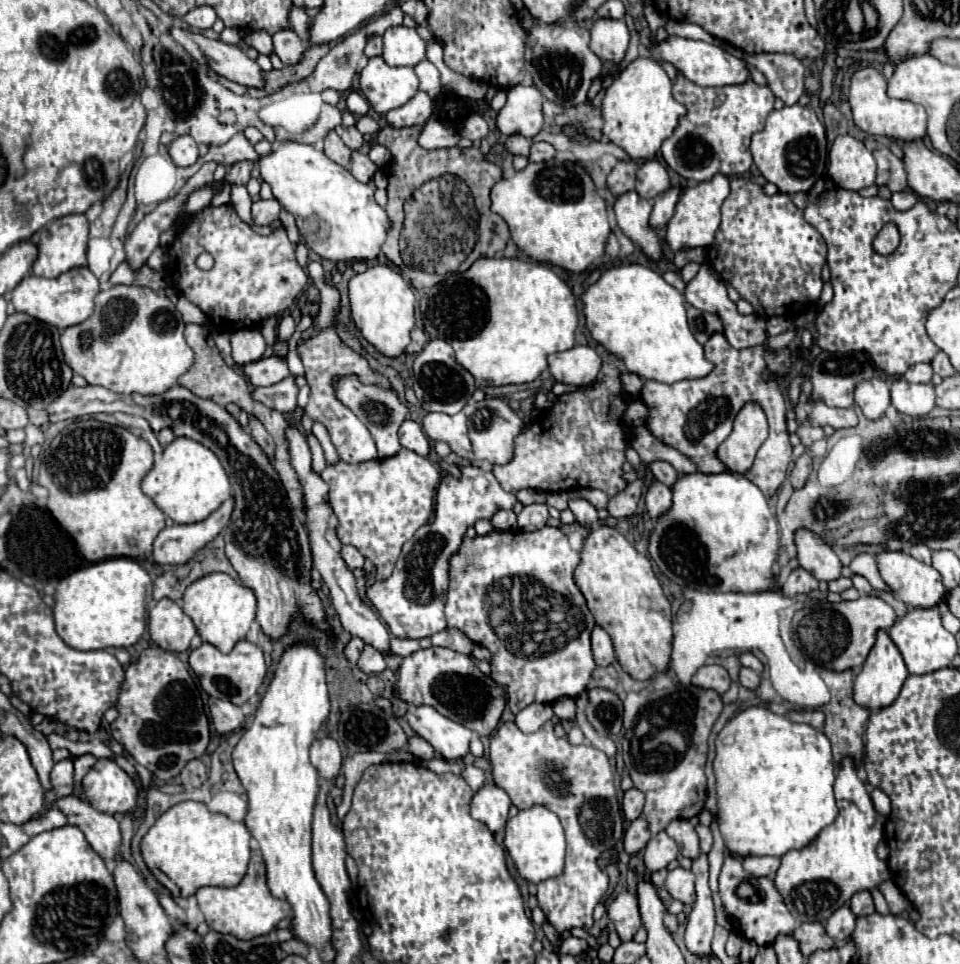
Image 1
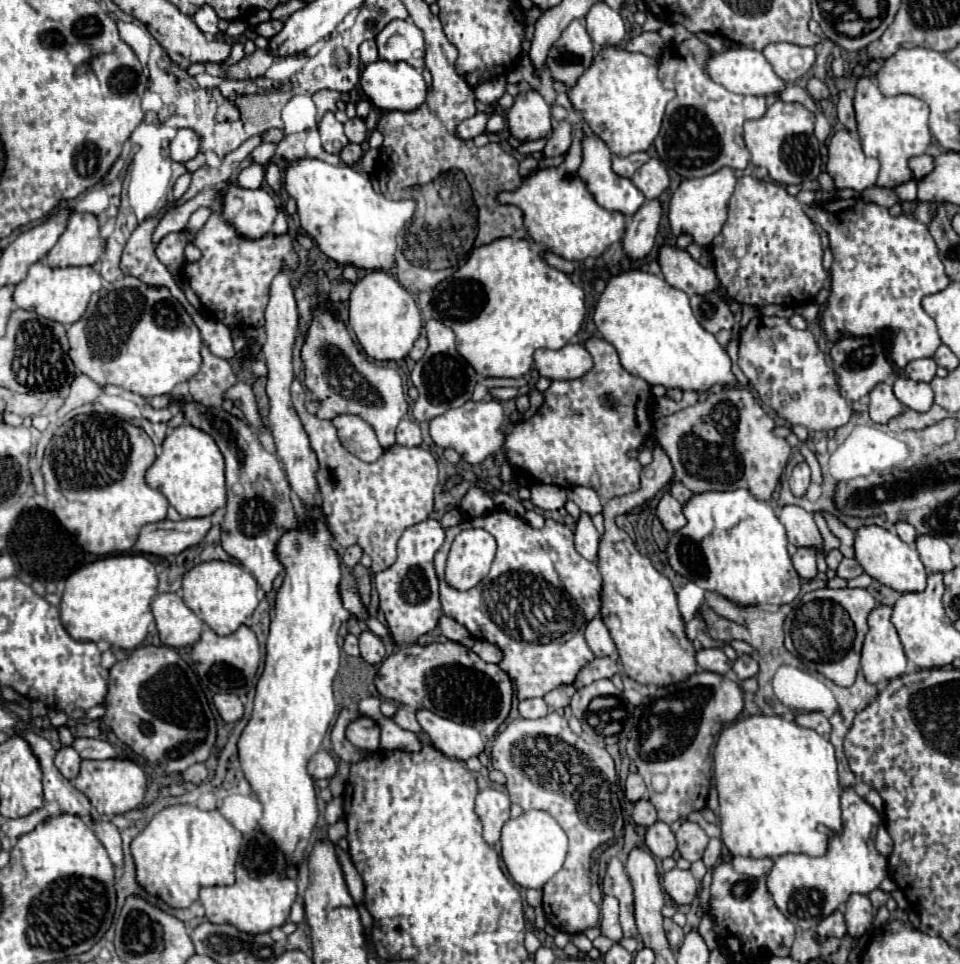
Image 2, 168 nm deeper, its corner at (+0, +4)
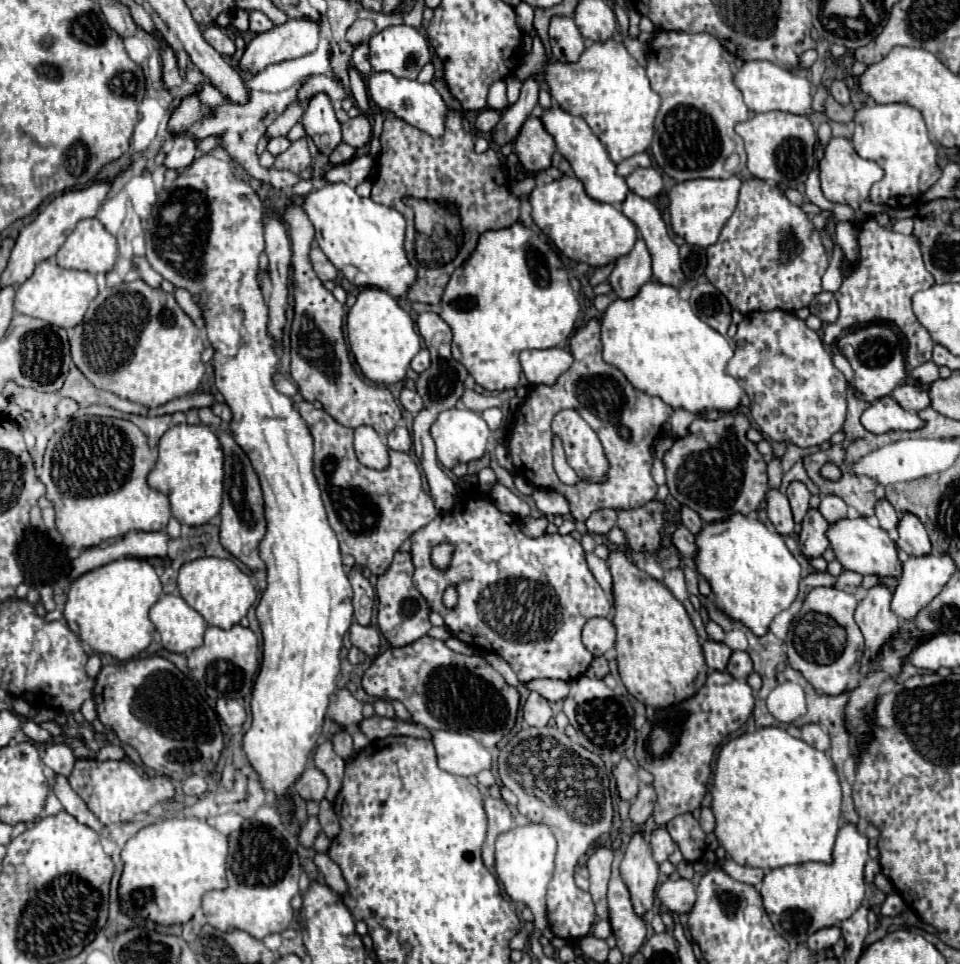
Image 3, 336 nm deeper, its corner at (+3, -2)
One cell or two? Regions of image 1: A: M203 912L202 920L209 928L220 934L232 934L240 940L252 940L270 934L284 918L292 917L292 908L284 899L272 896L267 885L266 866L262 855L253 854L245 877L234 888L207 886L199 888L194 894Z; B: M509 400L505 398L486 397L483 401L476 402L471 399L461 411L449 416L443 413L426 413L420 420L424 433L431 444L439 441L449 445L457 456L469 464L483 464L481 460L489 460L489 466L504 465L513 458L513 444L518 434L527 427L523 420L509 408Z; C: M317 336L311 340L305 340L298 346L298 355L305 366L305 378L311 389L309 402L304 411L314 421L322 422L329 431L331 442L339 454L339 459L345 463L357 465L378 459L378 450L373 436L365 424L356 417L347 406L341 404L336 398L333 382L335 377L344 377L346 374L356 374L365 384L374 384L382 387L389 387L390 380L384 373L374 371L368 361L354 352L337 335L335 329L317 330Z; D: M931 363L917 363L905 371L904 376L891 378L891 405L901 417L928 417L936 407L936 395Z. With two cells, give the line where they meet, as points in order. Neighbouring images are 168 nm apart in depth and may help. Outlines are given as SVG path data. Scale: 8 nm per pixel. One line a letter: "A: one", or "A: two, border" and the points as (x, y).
A: one
B: one
C: one
D: two, border (903, 377), (913, 383), (931, 383)

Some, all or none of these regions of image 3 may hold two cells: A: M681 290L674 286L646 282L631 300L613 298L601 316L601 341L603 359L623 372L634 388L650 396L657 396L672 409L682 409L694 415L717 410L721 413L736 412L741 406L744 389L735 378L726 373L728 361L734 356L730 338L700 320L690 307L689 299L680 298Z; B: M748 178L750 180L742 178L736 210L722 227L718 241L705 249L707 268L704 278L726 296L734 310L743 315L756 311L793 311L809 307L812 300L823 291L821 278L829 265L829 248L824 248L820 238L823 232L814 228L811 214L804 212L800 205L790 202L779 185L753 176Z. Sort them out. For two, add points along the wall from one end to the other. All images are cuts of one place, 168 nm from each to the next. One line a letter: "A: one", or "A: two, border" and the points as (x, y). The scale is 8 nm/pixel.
A: one
B: one

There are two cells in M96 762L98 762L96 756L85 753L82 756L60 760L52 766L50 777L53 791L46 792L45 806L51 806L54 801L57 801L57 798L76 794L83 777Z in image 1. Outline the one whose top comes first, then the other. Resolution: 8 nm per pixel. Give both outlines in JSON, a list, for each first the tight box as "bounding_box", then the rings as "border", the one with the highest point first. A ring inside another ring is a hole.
[{"bounding_box":[74,753,98,789],"border":[[[85,753],[82,756],[74,757],[74,780],[77,789],[81,785],[83,777],[91,770],[98,759],[93,754]]]},{"bounding_box":[45,757,77,807],"border":[[[69,757],[60,760],[52,766],[50,772],[53,791],[46,792],[45,806],[49,807],[57,798],[76,794],[77,787],[74,780],[74,759]]]}]

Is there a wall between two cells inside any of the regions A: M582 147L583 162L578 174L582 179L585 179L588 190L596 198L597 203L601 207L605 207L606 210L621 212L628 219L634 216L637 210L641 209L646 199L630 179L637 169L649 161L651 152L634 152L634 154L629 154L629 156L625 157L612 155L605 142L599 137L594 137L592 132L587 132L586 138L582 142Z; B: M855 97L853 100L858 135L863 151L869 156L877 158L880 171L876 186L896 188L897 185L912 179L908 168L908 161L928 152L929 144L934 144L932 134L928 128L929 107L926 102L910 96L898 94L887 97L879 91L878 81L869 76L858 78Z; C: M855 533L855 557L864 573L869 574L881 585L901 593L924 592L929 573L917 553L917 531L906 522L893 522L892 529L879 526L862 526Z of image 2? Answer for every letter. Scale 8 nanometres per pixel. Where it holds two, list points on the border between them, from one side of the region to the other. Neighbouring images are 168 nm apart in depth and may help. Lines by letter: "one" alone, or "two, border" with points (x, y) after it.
A: two, border (612, 155), (611, 168), (617, 174), (630, 178)
B: one
C: two, border (893, 528), (908, 545), (915, 547)

